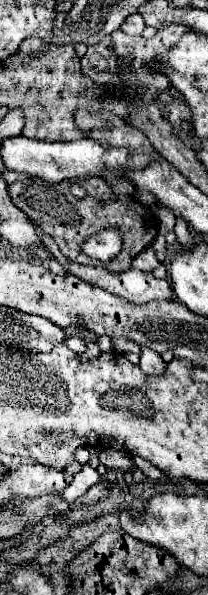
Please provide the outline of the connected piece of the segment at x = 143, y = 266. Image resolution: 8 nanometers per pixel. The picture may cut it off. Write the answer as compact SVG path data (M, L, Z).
M146 248L144 252L140 252L140 254L134 258L134 262L132 262L132 266L134 266L134 268L144 270L144 272L152 272L158 264L160 264L160 262L156 260L156 256L154 256L154 250L152 250L152 248Z

